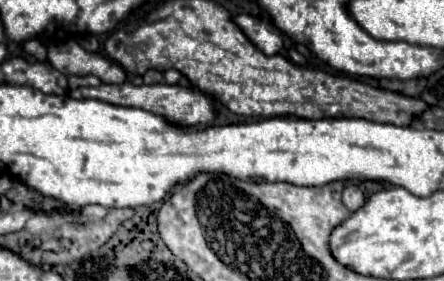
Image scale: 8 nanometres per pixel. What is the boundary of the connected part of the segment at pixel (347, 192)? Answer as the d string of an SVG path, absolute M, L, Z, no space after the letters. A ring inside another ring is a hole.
M348 184L346 188L344 188L344 192L342 192L342 204L350 210L350 212L354 212L354 210L358 210L362 204L364 204L364 194L362 194L362 190L358 188L358 186L354 186L354 184Z

